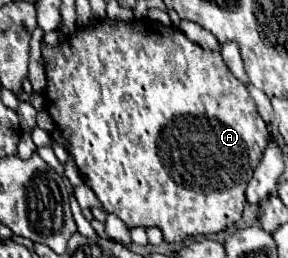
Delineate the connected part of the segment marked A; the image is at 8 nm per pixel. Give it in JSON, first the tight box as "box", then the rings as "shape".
{"box":[43,18,267,242],"shape":[[[99,18],[89,28],[79,28],[75,34],[71,34],[67,40],[59,42],[57,46],[43,44],[43,64],[45,64],[45,74],[47,74],[47,86],[45,86],[45,110],[55,122],[55,126],[61,130],[65,140],[69,142],[69,154],[73,156],[79,176],[83,182],[95,192],[99,202],[107,212],[117,214],[127,228],[133,226],[159,226],[163,230],[163,236],[167,242],[181,242],[187,236],[203,236],[211,232],[221,232],[227,230],[229,226],[237,224],[243,214],[245,206],[245,188],[247,182],[251,180],[259,160],[261,152],[265,150],[265,140],[267,140],[267,124],[259,116],[255,102],[251,100],[245,84],[241,84],[225,66],[223,58],[219,52],[203,50],[199,44],[191,42],[179,28],[173,26],[163,26],[157,24],[149,18],[141,20],[131,20],[131,22],[109,22],[107,18]]]}

